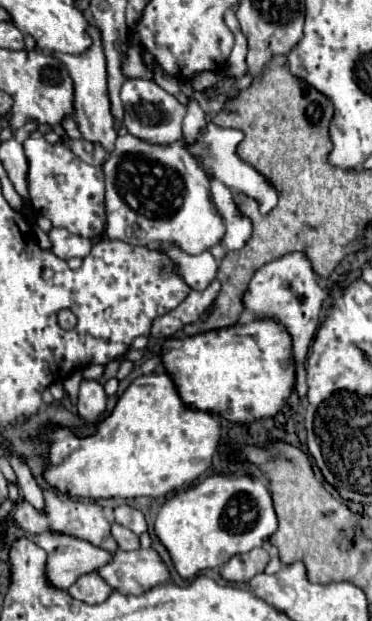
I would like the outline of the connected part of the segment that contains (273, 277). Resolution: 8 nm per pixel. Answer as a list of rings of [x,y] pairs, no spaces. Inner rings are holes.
[[[289,253],[281,259],[267,263],[267,269],[259,269],[250,281],[247,291],[243,296],[243,305],[248,311],[257,311],[259,315],[273,315],[281,321],[289,335],[293,337],[293,351],[295,359],[301,365],[307,357],[309,343],[319,327],[321,317],[321,303],[325,299],[325,291],[319,287],[317,277],[311,269],[311,263],[303,253]]]

